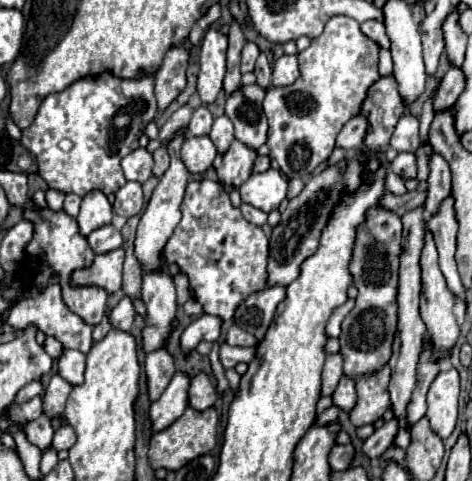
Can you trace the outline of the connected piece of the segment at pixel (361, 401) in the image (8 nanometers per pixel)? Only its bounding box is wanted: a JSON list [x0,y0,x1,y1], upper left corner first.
[350,366,390,426]

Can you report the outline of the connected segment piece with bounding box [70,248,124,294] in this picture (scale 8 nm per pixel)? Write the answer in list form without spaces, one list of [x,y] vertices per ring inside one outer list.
[[[122,248],[108,254],[100,254],[94,258],[92,266],[72,272],[70,284],[72,286],[98,286],[98,288],[104,288],[108,294],[114,294],[122,286],[122,262],[124,262]]]

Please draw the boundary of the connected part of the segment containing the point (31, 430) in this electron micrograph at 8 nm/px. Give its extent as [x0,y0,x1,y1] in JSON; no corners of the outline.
[24,414,54,450]

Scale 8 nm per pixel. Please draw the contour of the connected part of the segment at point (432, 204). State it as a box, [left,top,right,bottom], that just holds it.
[426,154,450,216]

